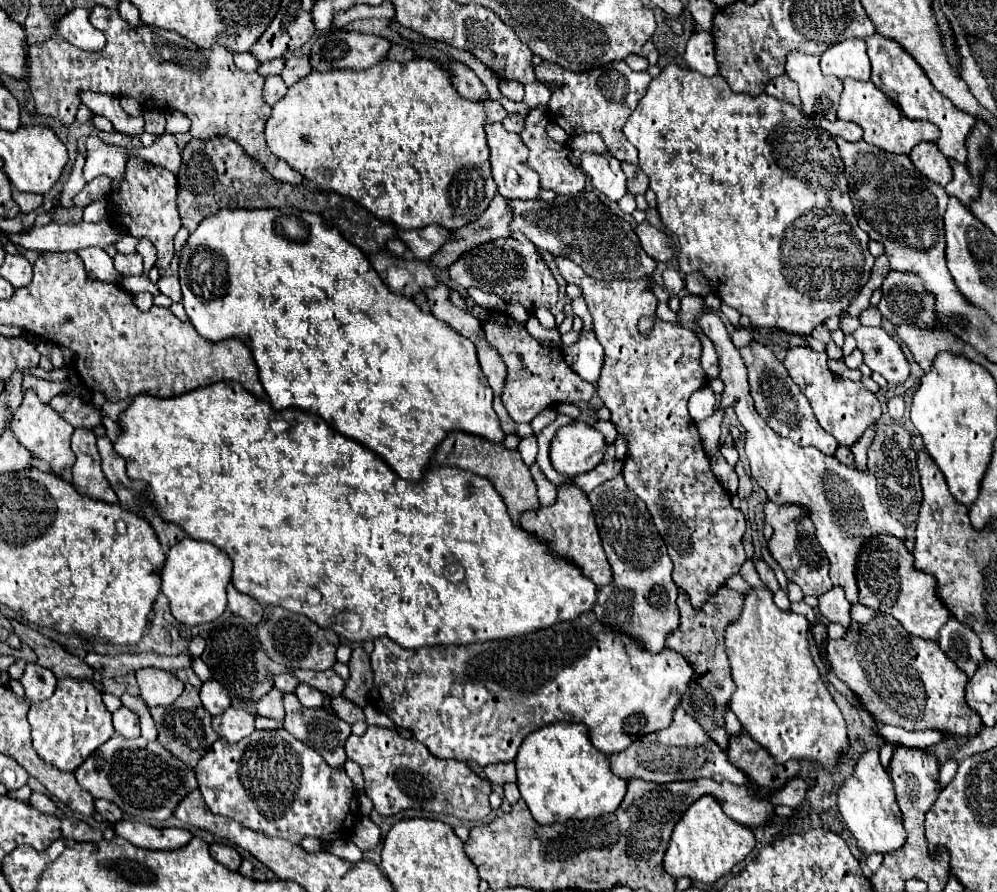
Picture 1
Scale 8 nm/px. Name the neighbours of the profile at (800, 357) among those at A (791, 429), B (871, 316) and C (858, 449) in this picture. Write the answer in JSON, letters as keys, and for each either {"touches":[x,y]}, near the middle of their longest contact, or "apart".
{"A":{"touches":[809,404]},"B":"apart","C":{"touches":[863,433]}}

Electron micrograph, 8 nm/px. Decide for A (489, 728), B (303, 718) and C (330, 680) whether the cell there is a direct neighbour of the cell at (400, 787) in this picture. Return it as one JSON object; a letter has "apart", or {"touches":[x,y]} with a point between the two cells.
{"A":{"touches":[435,756]},"B":{"touches":[343,747]},"C":"apart"}

